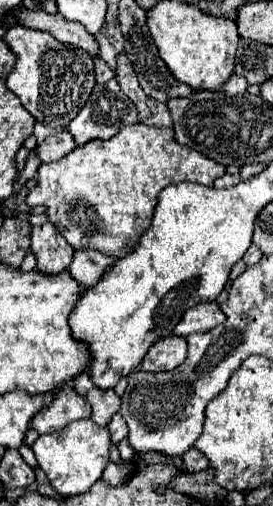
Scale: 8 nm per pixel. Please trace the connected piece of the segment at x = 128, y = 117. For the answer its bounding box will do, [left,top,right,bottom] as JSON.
[67,79,137,145]

